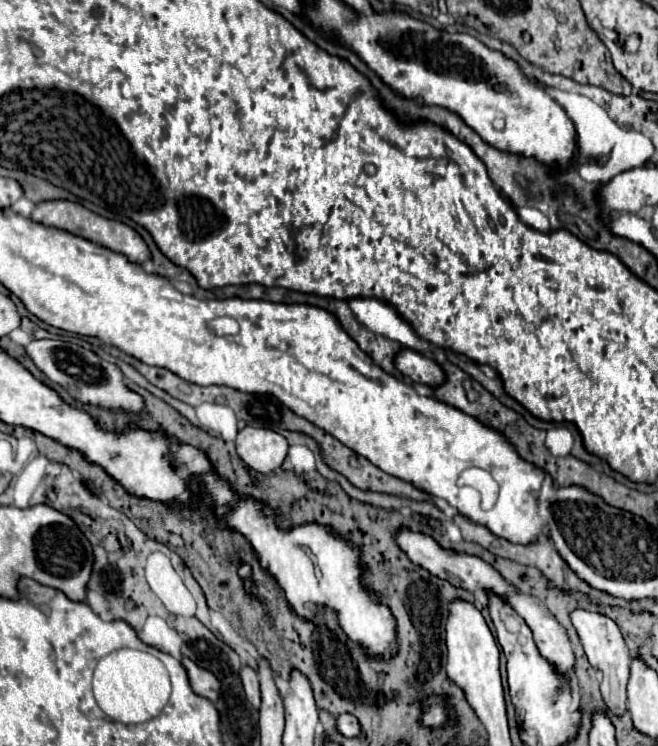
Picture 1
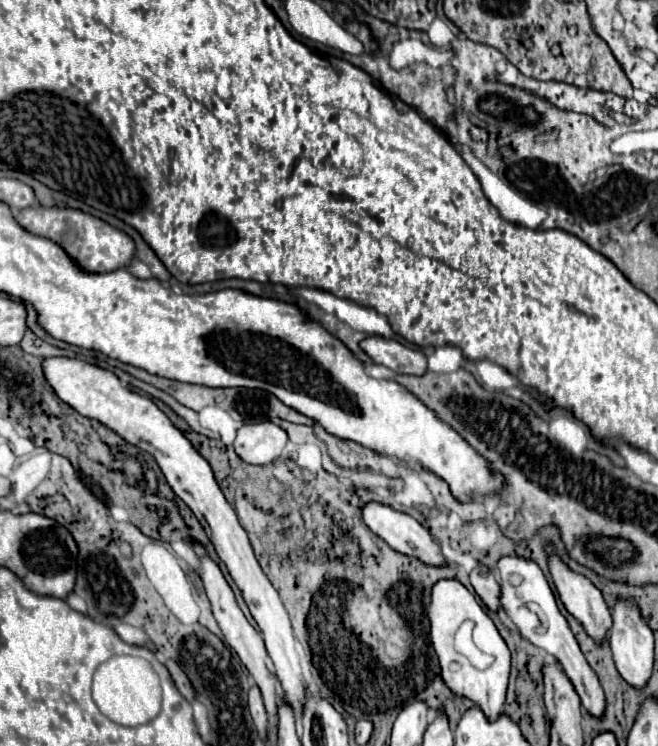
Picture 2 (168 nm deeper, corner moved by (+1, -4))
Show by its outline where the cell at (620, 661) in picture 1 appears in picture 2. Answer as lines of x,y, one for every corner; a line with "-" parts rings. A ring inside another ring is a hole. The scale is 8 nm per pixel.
555,555
549,557
549,569
551,569
551,575
553,575
553,581
555,581
555,587
557,587
557,593
565,605
565,609
583,625
585,633
597,643
597,645
605,645
609,641
609,631
613,627
613,617
611,617
611,611
607,607
607,603
603,601
603,595
599,589
593,587
593,583
589,579
585,579
583,575
577,575
573,573
565,563
561,563

